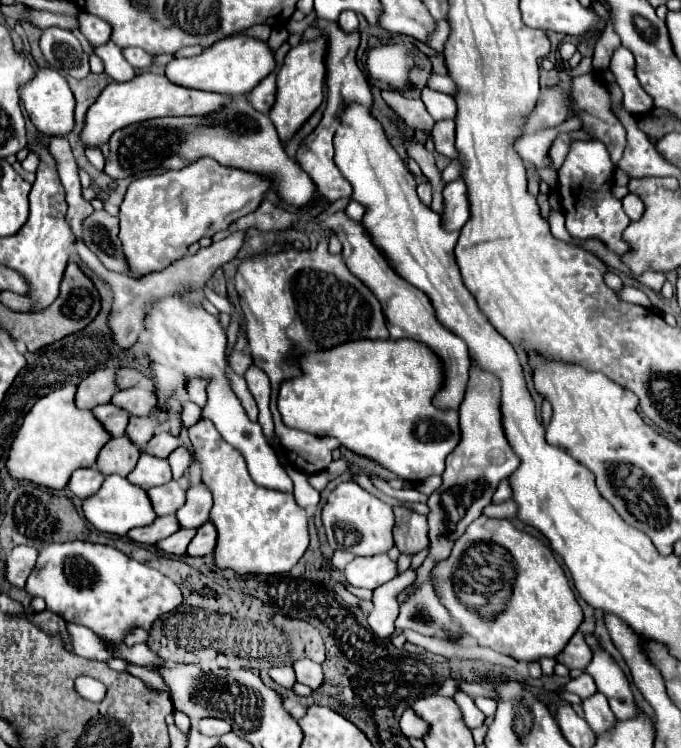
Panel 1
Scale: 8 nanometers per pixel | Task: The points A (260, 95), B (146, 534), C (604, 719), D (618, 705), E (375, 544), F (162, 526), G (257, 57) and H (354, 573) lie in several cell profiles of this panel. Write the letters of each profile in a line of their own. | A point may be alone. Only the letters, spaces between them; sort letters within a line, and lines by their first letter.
A
B F
C
D
E
G
H

